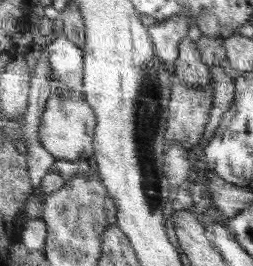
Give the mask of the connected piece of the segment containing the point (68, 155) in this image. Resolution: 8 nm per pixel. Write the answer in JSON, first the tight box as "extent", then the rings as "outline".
{"extent":[40,94,97,165],"outline":[[[54,94],[49,101],[40,130],[41,142],[57,159],[74,161],[83,165],[92,157],[92,136],[96,136],[97,116],[84,100],[64,104],[64,96]]]}

